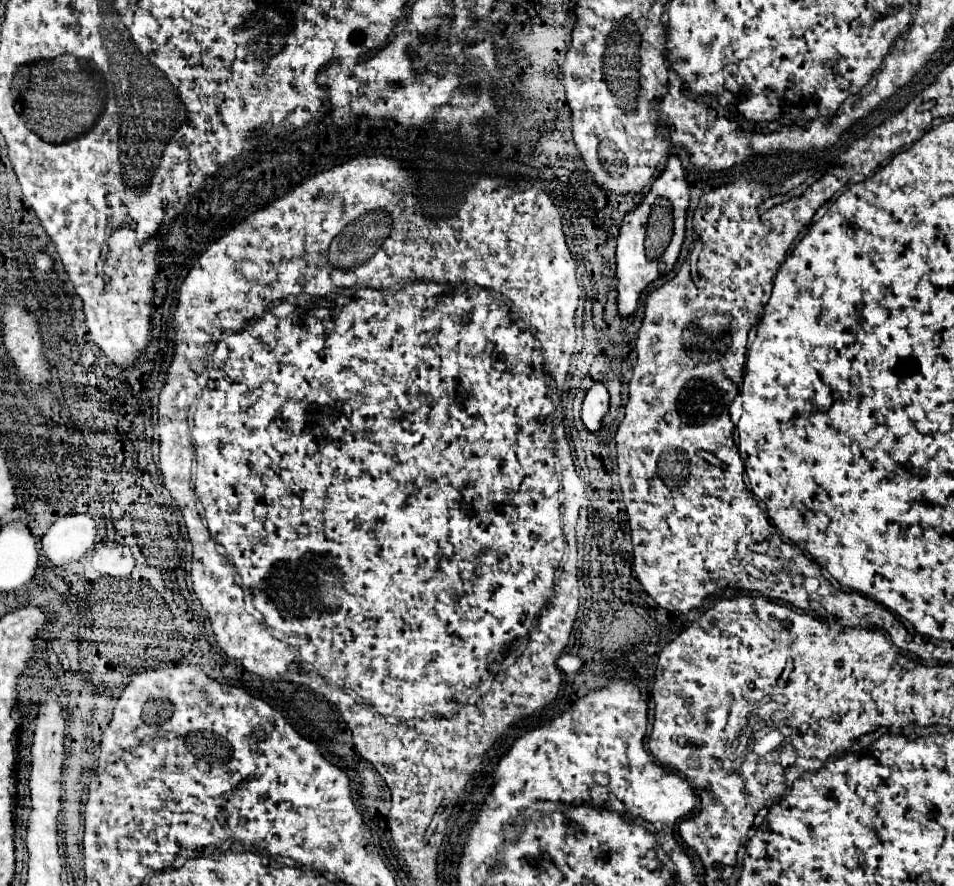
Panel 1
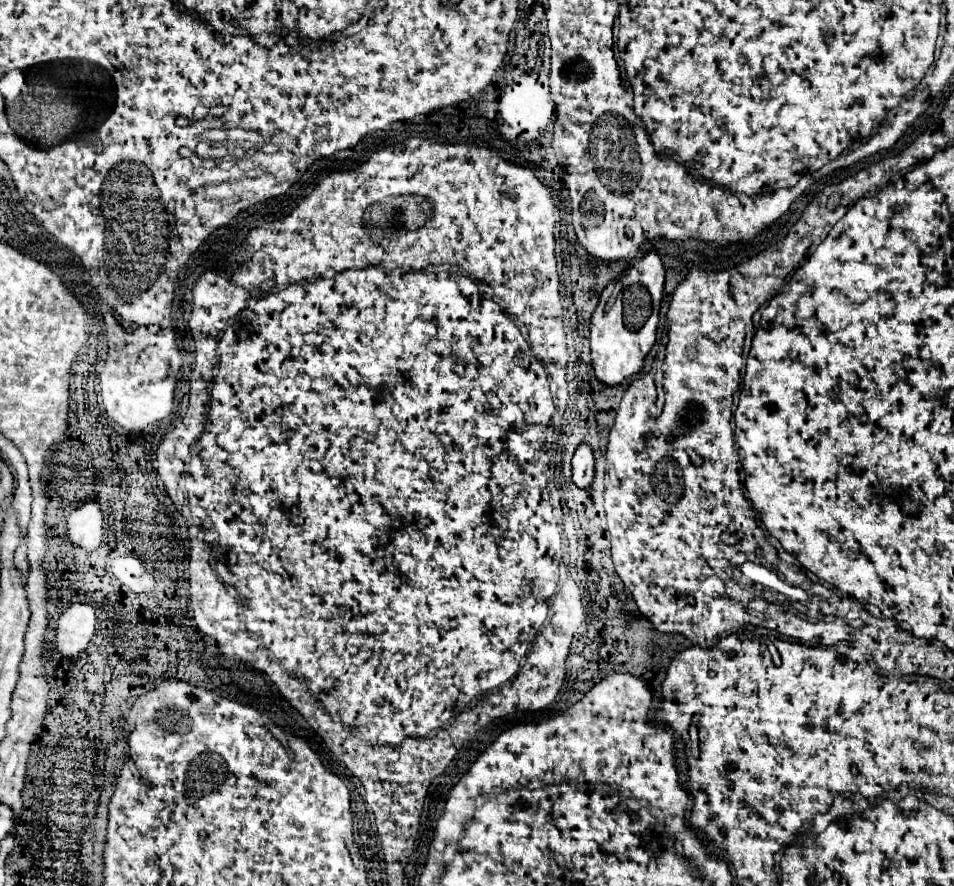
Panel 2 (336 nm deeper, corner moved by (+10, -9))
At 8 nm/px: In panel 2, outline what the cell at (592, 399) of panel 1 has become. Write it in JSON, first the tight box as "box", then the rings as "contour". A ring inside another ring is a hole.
{"box":[573,444,595,490],"contour":[[[581,444],[573,456],[573,482],[579,488],[587,490],[593,484],[593,474],[595,474],[593,452],[587,444]]]}

